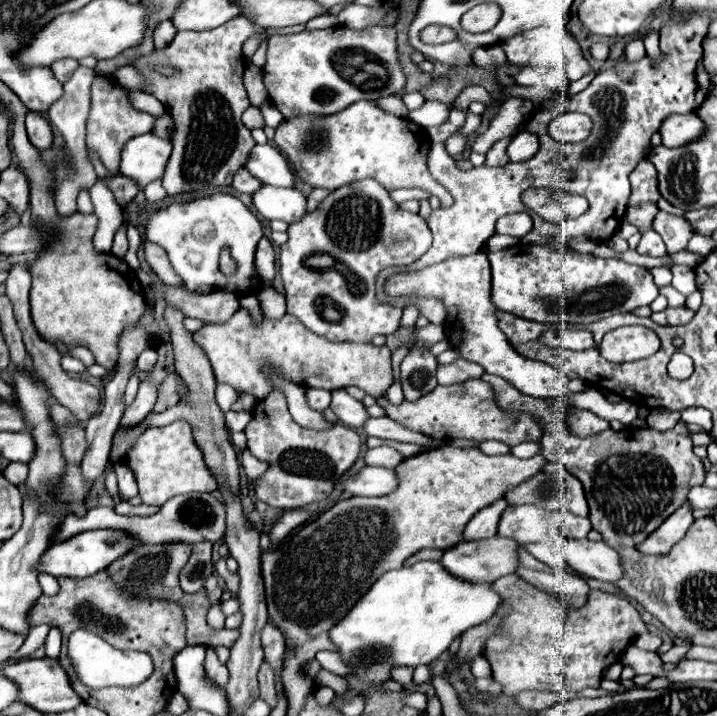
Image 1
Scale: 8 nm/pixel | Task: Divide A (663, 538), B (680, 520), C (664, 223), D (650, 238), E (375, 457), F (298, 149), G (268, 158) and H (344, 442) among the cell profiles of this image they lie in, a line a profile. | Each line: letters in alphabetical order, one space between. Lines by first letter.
A B
C
D
E
F
G
H

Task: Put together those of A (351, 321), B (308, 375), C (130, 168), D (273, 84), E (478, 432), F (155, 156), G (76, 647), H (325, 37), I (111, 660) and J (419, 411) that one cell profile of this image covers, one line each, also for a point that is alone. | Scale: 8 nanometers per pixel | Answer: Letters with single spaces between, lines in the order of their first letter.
A
B
C F
D H
E J
G I

